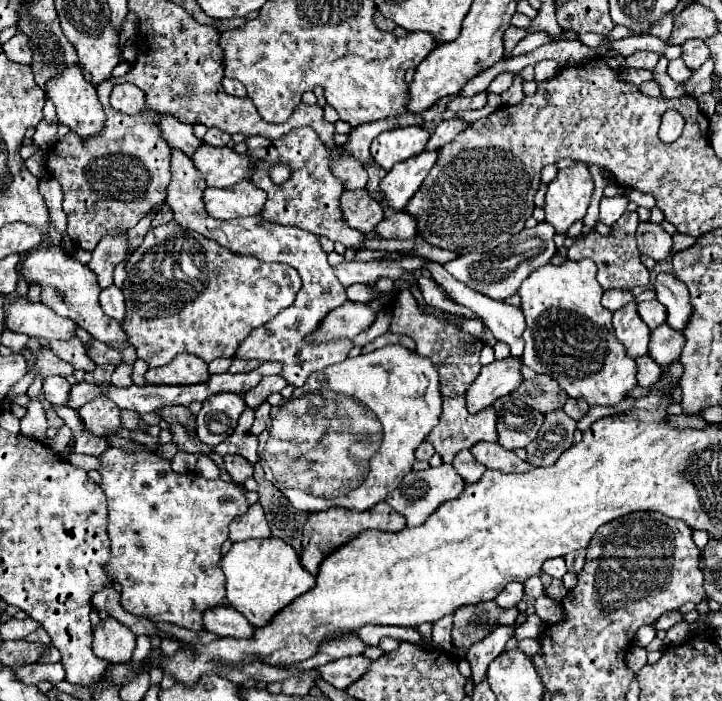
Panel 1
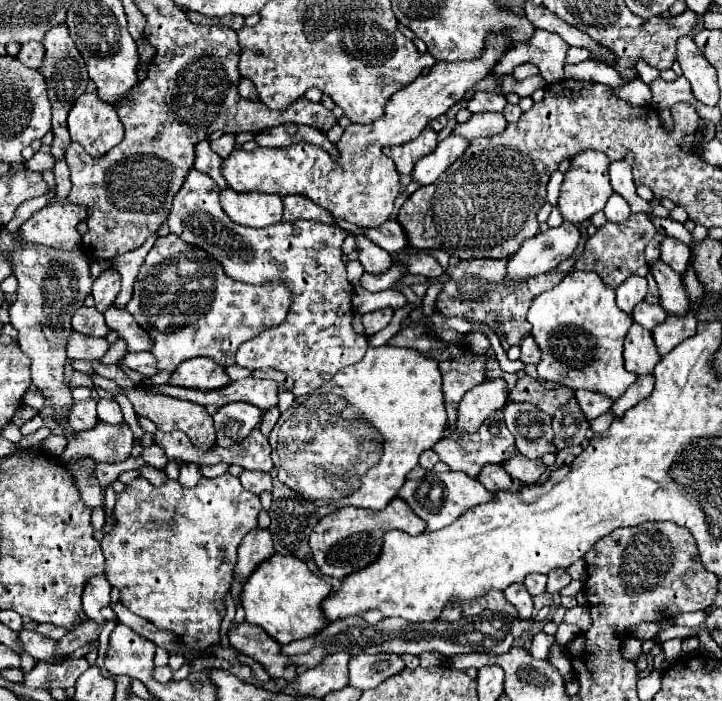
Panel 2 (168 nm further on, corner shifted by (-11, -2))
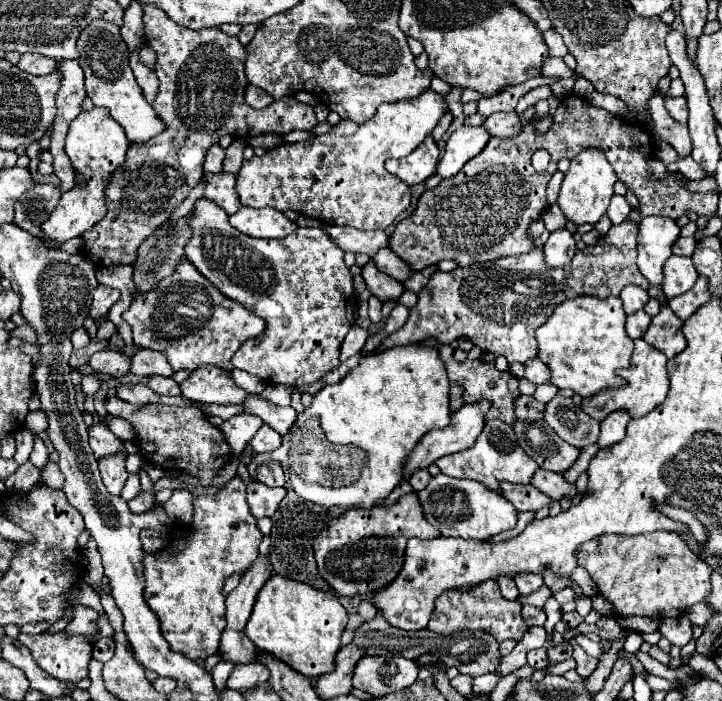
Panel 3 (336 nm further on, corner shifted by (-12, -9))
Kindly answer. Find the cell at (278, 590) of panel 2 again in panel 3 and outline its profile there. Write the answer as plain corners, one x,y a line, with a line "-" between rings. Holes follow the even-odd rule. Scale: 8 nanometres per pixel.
274,573
256,597
246,635
254,641
256,649
272,653
314,683
318,675
334,669
334,655
340,649
340,635
346,629
346,623
346,609
334,593

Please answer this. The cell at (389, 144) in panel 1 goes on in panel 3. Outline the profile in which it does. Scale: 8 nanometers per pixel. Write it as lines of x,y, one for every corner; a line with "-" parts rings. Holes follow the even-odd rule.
428,135
420,147
416,147
410,155
402,159
388,159
386,169
400,177
408,185
418,185
430,175
434,175
438,163
438,147
434,139

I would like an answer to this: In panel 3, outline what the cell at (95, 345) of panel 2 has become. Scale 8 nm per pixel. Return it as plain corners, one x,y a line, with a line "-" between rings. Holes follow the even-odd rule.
104,349
98,351
90,357
88,365
96,371
96,373
110,373
114,377
122,377
130,371
130,357
126,357
124,353
112,351
112,349

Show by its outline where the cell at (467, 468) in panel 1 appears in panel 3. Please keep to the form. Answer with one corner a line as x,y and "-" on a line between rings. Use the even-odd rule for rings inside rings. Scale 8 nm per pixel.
502,481
500,489
502,489
502,495
516,507
516,511
538,511
552,501
532,485
514,485
514,483

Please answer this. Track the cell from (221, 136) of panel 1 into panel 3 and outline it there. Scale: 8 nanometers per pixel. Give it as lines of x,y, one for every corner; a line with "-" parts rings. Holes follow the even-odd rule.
212,145
212,147
208,149
208,153
206,153
204,171
210,171
210,173
218,173
218,171
222,171
224,157
226,157
226,151
224,151
220,145

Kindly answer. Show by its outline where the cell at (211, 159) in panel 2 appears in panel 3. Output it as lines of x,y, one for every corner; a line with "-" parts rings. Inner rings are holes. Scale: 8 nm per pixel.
220,171
220,173
204,173
204,195
212,201
216,201
228,215
236,213
242,205
236,197
236,177
232,173

